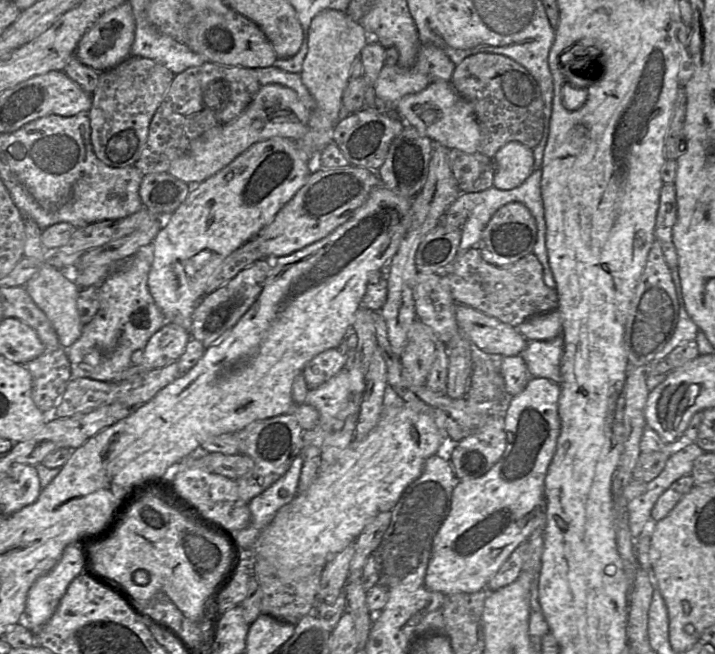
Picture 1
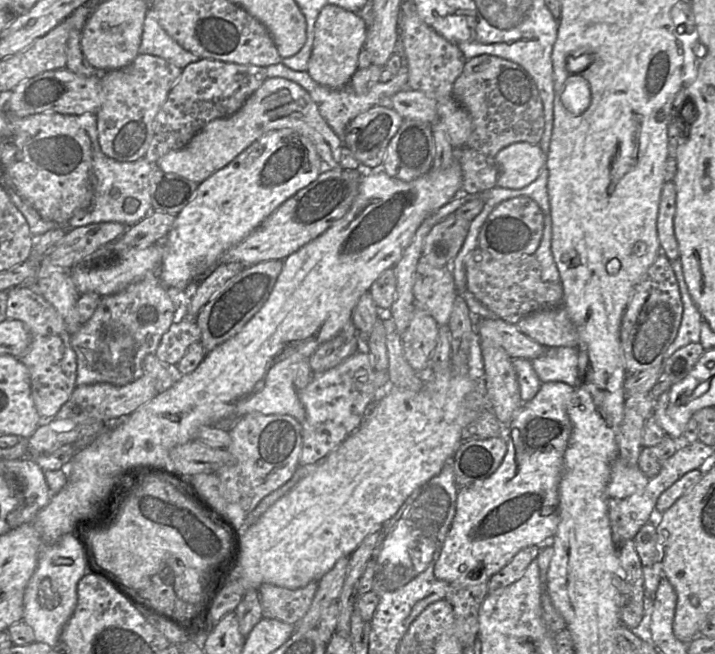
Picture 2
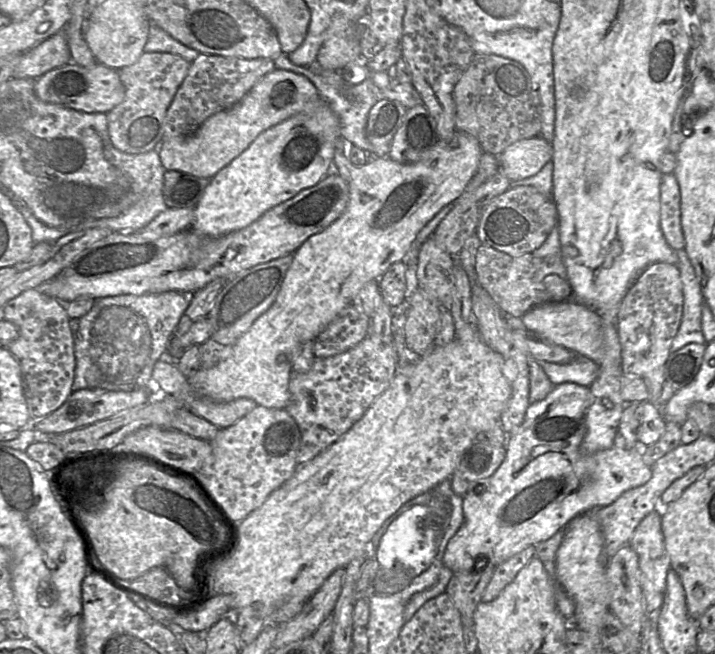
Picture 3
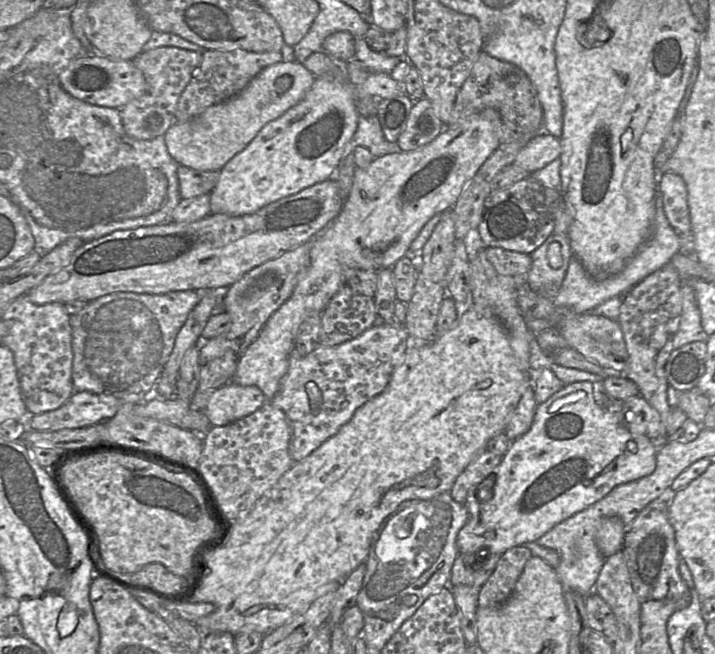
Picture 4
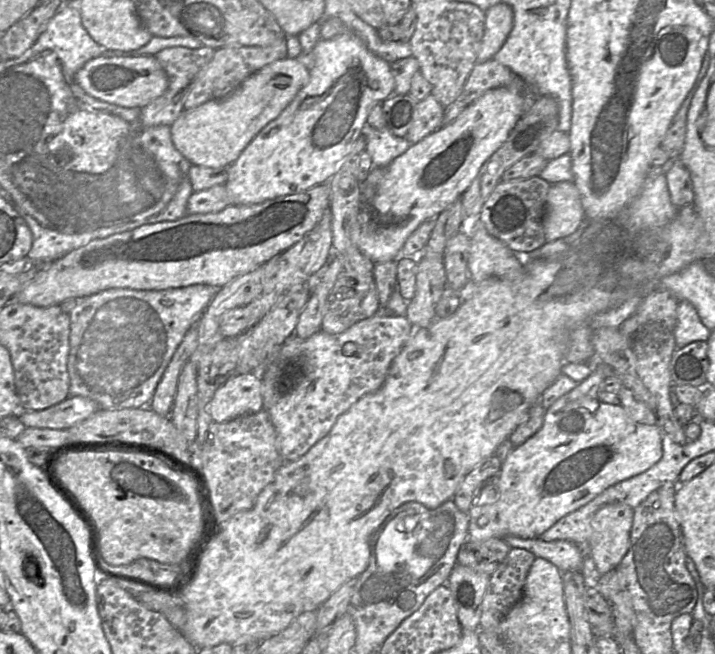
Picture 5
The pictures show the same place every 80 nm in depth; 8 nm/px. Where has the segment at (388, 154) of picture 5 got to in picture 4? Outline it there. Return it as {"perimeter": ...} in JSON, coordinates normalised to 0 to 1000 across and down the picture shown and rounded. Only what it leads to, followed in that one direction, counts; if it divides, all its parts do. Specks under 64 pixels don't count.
{"perimeter":[[[526,177],[502,179],[499,199],[494,209],[494,222],[513,226],[523,242],[562,232],[554,217],[544,217],[537,211]]]}

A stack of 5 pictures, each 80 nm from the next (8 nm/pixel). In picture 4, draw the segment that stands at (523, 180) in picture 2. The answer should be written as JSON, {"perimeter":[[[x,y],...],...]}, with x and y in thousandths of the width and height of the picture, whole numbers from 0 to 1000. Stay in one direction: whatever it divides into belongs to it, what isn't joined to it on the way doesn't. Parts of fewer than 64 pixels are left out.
{"perimeter":[[[759,203],[744,211],[726,231],[717,251],[744,265],[782,242],[783,235],[783,211],[766,203]]]}

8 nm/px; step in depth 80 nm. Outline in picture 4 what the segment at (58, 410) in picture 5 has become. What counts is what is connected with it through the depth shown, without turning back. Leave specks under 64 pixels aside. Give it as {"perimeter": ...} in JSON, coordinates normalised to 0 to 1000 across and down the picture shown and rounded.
{"perimeter":[[[105,598],[85,622],[48,635],[39,656],[83,659],[131,650],[158,638],[171,619],[154,602]]]}

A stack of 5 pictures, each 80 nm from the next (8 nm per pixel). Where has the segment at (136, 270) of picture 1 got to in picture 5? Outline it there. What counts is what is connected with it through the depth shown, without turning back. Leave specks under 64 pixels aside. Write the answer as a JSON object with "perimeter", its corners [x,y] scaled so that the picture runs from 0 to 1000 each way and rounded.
{"perimeter":[[[271,434],[260,439],[236,440],[231,443],[187,443],[178,440],[154,440],[116,456],[98,456],[109,460],[106,469],[97,479],[98,486],[98,537],[95,544],[97,606],[117,606],[133,613],[140,625],[168,627],[176,624],[203,622],[213,612],[218,592],[227,578],[242,541],[256,520],[267,497],[280,489],[297,456],[308,440],[285,434]]]}

